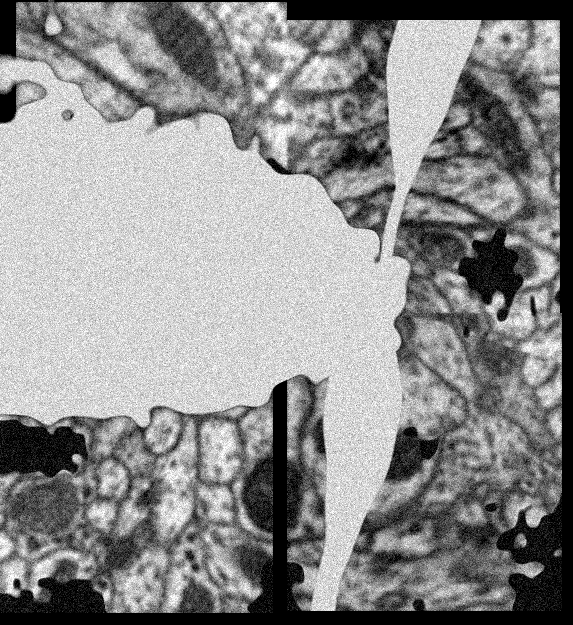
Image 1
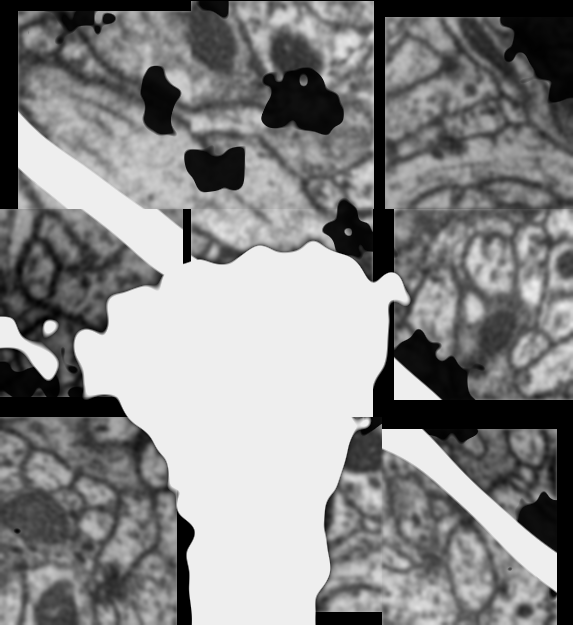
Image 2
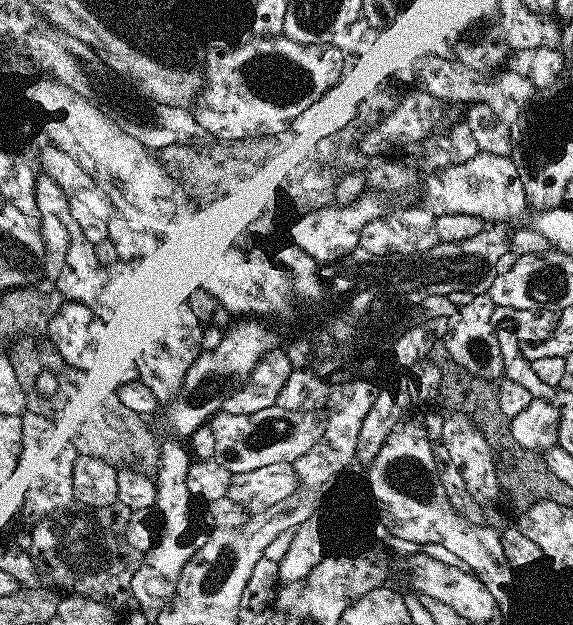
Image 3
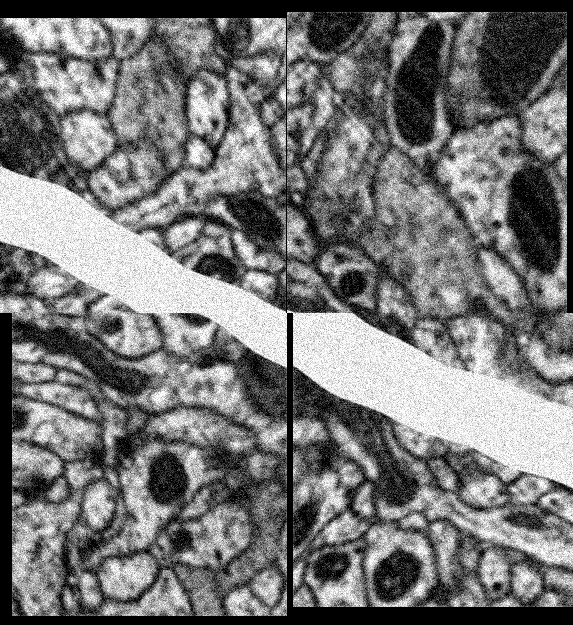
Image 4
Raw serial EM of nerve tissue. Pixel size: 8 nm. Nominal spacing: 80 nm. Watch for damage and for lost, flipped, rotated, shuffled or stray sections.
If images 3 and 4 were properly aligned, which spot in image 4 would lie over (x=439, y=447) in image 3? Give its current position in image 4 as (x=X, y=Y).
(x=206, y=506)

